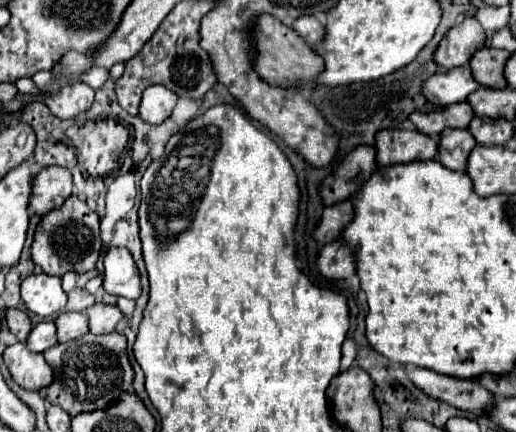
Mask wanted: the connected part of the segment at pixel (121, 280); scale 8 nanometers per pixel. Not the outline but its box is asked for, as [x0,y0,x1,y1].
[103,248,141,300]

